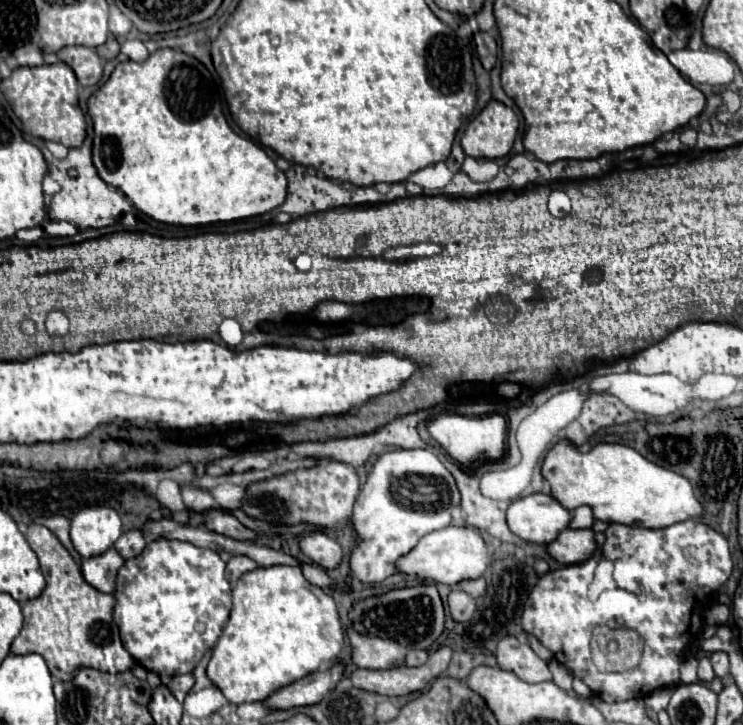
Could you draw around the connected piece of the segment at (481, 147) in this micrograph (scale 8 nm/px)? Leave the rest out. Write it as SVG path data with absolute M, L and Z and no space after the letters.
M490 100L486 108L466 126L462 150L472 158L504 158L512 150L518 130L518 118L512 108Z

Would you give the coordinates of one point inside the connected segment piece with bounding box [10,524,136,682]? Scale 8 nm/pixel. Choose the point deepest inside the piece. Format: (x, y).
(71, 625)

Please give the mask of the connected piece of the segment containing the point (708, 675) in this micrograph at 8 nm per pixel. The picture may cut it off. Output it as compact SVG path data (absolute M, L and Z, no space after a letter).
M700 658L700 666L698 666L698 680L700 682L712 682L716 678L712 664L708 658Z

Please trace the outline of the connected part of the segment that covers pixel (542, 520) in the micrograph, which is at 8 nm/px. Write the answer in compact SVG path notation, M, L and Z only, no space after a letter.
M528 494L510 504L506 512L506 522L510 530L526 540L536 544L552 542L560 530L568 528L572 512L562 508L548 494Z

